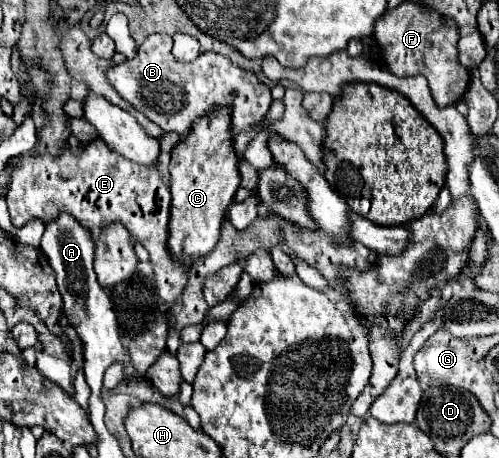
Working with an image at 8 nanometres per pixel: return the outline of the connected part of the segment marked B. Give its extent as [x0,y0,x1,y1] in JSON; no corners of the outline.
[108,33,272,135]

